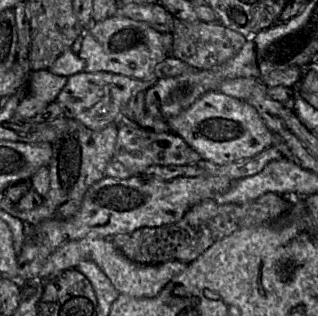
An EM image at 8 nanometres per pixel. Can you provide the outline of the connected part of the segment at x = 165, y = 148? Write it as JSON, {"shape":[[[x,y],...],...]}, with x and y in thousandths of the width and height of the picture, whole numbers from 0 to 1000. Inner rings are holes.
{"shape":[[[418,386],[374,389],[358,500],[377,509],[415,554],[456,551],[475,525],[594,522],[623,513],[632,494],[550,421],[500,421],[456,408]]]}

